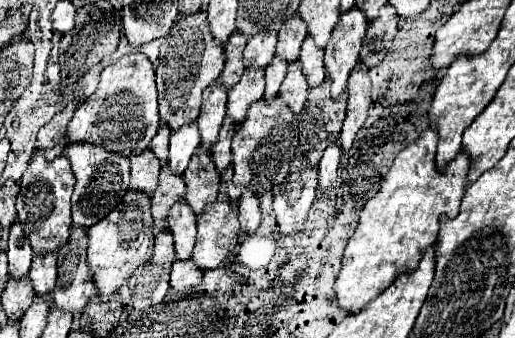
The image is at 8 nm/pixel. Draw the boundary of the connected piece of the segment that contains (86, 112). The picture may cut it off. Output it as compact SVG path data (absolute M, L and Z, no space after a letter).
M135 52L103 68L97 90L79 104L73 120L69 122L67 136L69 142L107 146L109 150L123 152L129 158L131 154L141 154L141 150L149 146L159 124L155 70L145 54Z

